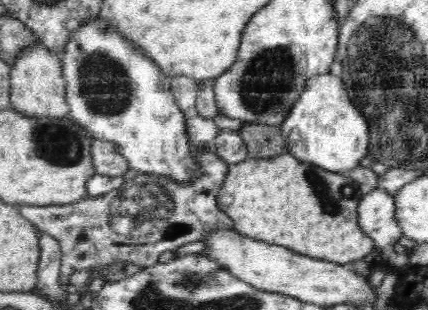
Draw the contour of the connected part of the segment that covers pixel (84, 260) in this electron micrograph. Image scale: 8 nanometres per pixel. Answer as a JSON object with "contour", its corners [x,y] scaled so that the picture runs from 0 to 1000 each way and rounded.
{"contour":[[[477,481],[458,503],[477,561],[453,577],[444,600],[423,600],[402,574],[383,568],[322,558],[311,577],[294,584],[280,610],[259,613],[243,632],[208,635],[187,655],[154,661],[72,665],[47,661],[44,681],[84,735],[107,752],[140,784],[140,897],[145,923],[161,916],[161,890],[182,871],[238,871],[266,845],[311,845],[322,858],[341,861],[369,848],[369,832],[388,806],[414,806],[442,781],[477,774],[505,742],[537,742],[544,735],[544,706],[509,661],[509,623],[528,574],[535,529],[509,506],[509,494]]]}

